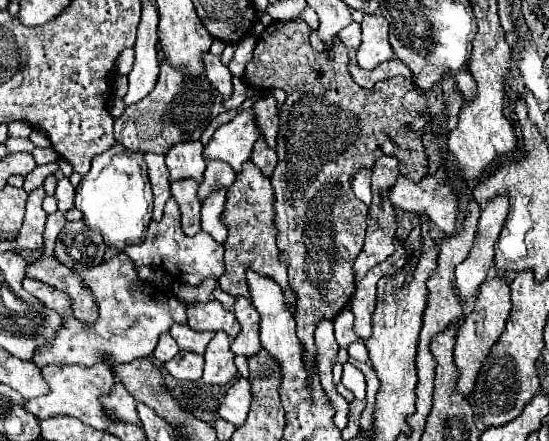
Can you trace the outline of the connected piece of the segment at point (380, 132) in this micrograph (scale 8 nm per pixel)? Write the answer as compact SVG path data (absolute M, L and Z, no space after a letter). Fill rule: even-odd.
M294 18L294 20L288 20L288 22L272 22L270 26L264 28L264 32L260 34L258 38L258 44L256 44L256 50L254 50L254 58L252 62L246 66L246 72L242 76L242 80L246 82L246 86L254 88L254 90L264 90L264 88L282 88L288 98L284 102L284 106L280 108L280 134L278 134L278 148L276 148L276 154L278 154L278 166L274 170L274 176L270 178L272 180L272 186L274 186L274 210L276 210L276 228L278 228L278 246L280 246L280 258L284 258L284 262L290 264L290 270L288 270L288 276L290 276L290 286L294 288L294 292L298 294L298 302L296 302L296 332L298 332L298 338L302 340L304 344L304 350L306 350L306 362L312 364L314 360L314 328L318 322L322 320L332 320L338 312L342 312L346 308L346 304L350 302L350 296L354 294L354 260L356 256L362 252L362 246L364 246L364 234L366 234L366 218L368 218L368 206L364 202L360 202L354 192L352 192L352 180L354 176L362 170L362 168L372 168L374 162L380 158L380 156L394 156L398 158L398 168L400 168L400 174L406 176L406 178L412 178L414 182L420 182L424 176L426 176L426 156L424 156L424 150L422 150L422 132L424 132L424 126L430 122L430 114L426 110L426 100L418 94L418 88L414 86L414 82L410 78L392 78L388 82L378 82L372 90L360 90L360 86L356 86L356 82L352 82L352 76L348 74L346 70L346 62L348 62L348 52L346 52L346 46L340 42L334 46L334 50L328 54L318 54L312 50L310 42L308 42L308 36L310 36L310 26L300 20L300 18Z

